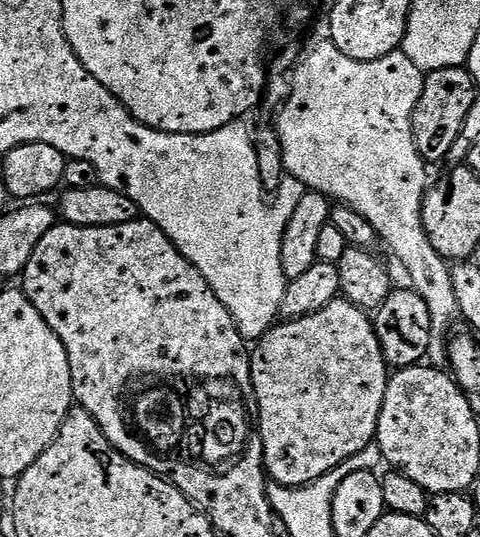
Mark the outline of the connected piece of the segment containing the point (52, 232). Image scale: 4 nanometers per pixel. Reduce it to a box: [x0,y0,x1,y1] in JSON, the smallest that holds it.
[21,217,252,473]

